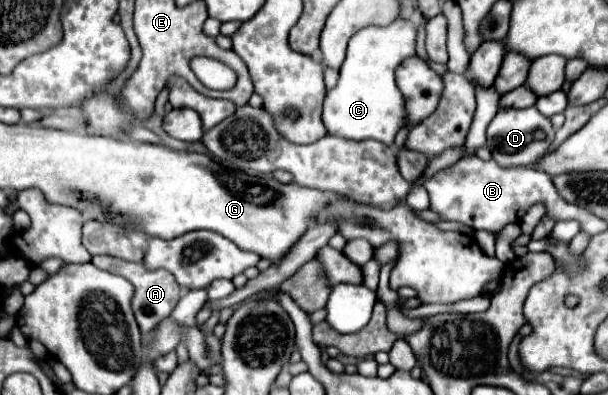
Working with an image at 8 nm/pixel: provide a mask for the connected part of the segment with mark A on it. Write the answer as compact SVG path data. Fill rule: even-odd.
M97 255L91 259L91 263L95 263L99 269L105 269L109 273L117 273L117 275L125 277L129 283L133 283L133 287L135 287L133 313L135 313L135 319L137 319L143 333L149 333L161 319L169 317L179 301L179 285L175 283L175 277L165 269L147 271L143 267L143 263L131 263L131 261L123 261L123 259L107 257L107 255Z

